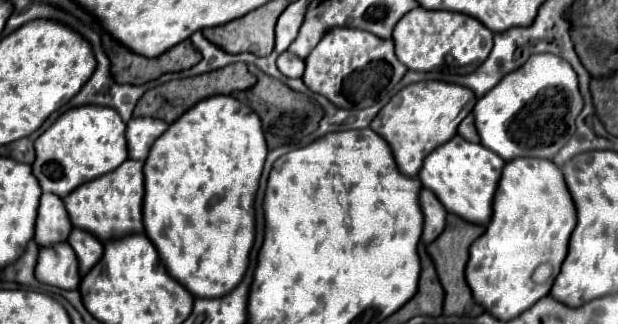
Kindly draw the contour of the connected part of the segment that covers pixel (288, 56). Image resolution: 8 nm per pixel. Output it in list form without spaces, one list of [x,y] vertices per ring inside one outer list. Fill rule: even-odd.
[[[290,51],[280,53],[276,63],[278,63],[280,73],[282,73],[282,75],[286,75],[286,77],[296,79],[296,77],[302,77],[302,73],[304,73],[304,61],[302,61],[302,59],[298,59],[298,57],[296,57],[294,53],[290,53]]]

